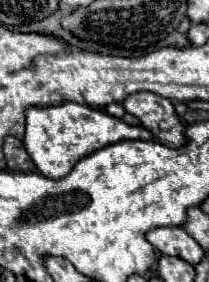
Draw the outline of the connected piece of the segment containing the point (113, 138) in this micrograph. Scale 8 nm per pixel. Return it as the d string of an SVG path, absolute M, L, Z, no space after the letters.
M60 101L48 107L30 107L26 111L24 147L34 165L44 177L62 179L78 163L78 159L118 141L128 139L154 139L154 135L142 125L130 125L122 119L106 113L104 109L92 109L74 101Z

